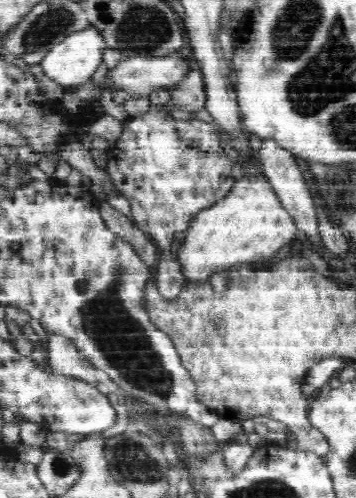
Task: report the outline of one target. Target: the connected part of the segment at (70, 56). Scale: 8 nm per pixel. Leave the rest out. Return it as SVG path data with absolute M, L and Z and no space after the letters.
M89 26L83 30L72 32L57 43L57 46L47 52L47 56L40 65L48 79L59 84L63 89L70 89L77 85L84 85L91 80L103 63L105 50L108 50L108 47L101 32L97 28Z

